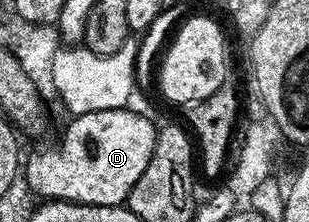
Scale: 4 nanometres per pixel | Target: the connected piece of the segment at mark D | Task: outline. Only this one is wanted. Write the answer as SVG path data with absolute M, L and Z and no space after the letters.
M131 109L97 111L74 116L56 142L39 142L28 154L26 151L21 174L24 179L27 177L28 188L39 197L39 200L80 202L90 206L124 205L129 192L133 192L133 184L141 180L141 172L149 168L157 133L157 126L154 126L145 115Z

